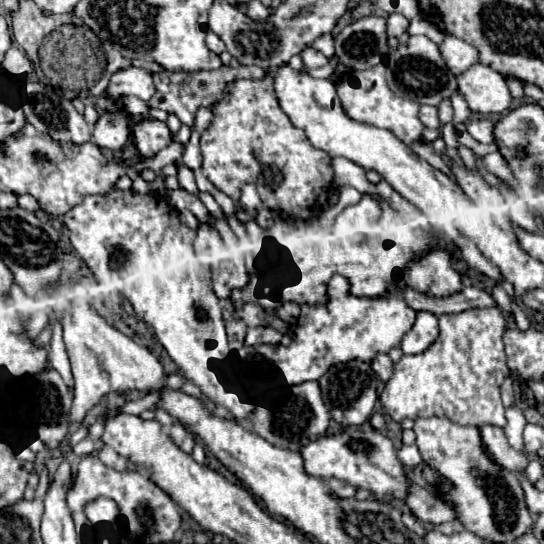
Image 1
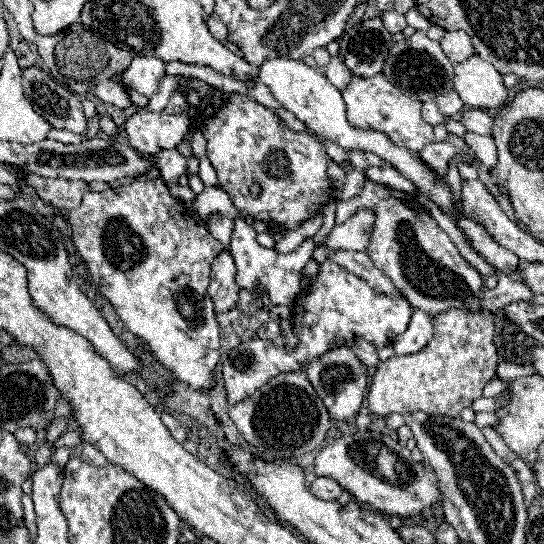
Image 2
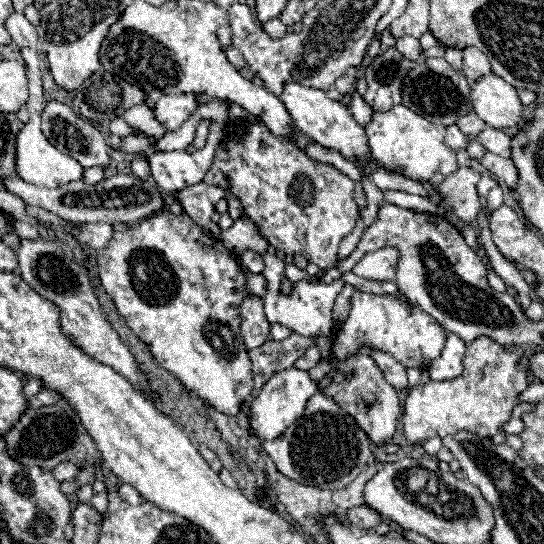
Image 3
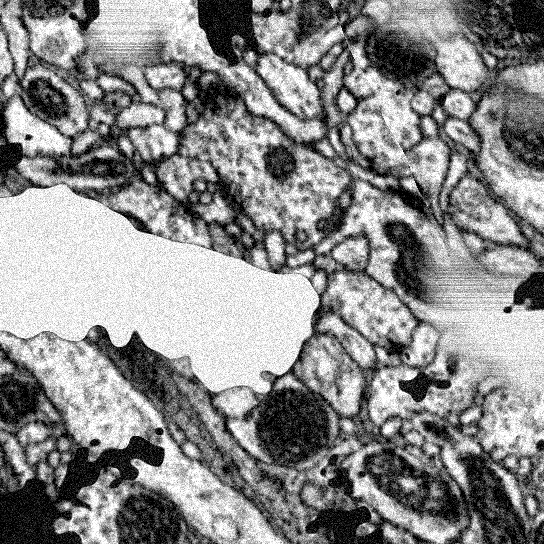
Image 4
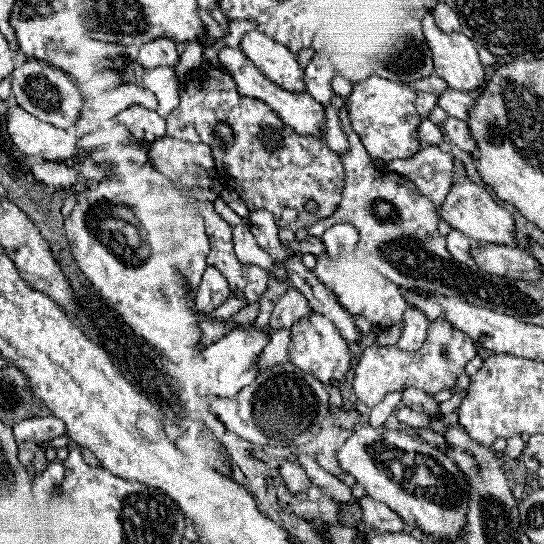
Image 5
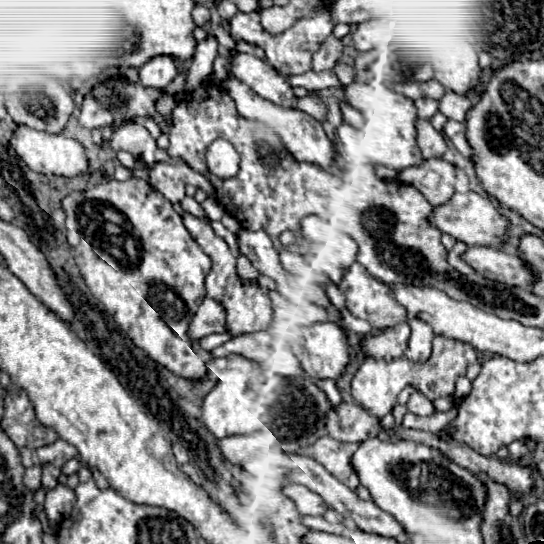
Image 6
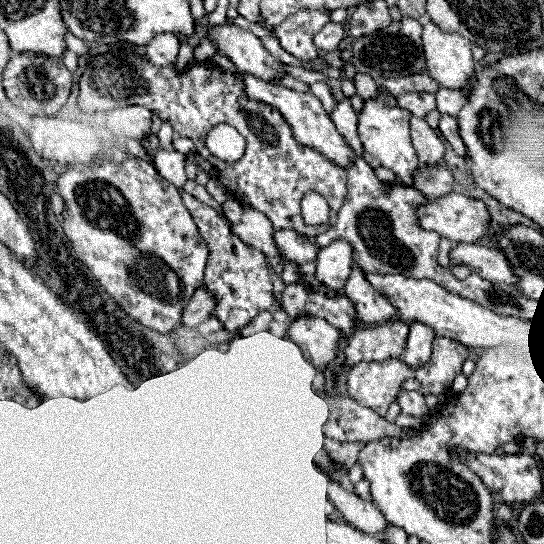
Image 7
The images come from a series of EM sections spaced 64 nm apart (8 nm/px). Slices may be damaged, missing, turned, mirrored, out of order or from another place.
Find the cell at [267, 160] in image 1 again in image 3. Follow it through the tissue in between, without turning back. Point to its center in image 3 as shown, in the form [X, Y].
[304, 212]

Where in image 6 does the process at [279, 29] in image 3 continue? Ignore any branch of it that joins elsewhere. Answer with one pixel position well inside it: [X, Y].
[245, 5]

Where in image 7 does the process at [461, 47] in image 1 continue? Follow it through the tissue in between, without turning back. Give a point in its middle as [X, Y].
[442, 16]

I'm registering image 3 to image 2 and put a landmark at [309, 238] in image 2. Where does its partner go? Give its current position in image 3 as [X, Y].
[339, 268]

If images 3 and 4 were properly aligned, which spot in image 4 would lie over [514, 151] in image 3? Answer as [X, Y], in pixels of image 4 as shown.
[483, 118]

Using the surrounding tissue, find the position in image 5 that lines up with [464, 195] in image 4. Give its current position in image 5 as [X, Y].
[468, 198]

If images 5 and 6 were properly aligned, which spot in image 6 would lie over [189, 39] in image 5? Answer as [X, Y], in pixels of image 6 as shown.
[189, 64]

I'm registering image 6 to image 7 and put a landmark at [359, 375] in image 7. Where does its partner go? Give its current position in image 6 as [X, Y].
[361, 375]

